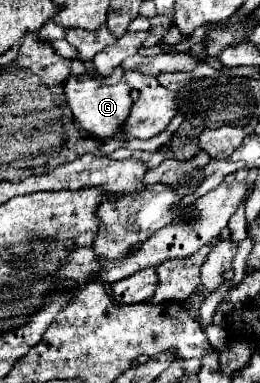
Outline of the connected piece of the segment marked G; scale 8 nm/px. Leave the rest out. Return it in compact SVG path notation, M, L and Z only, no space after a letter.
M70 76L64 82L64 94L66 94L66 102L68 102L74 118L96 140L102 140L102 142L112 140L112 138L118 138L124 132L124 122L128 120L130 108L132 108L130 88L124 80L114 84L114 86L100 86L92 78Z

